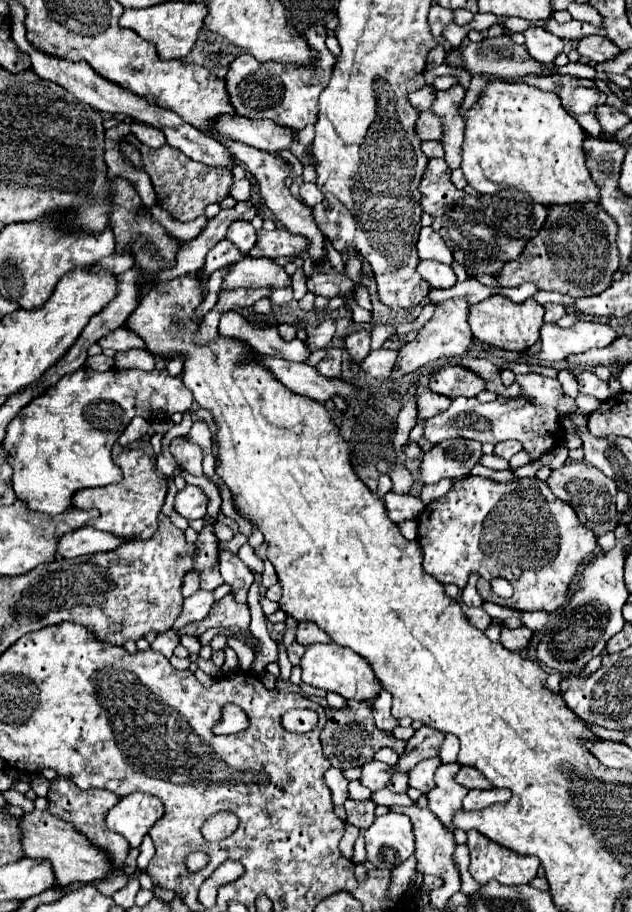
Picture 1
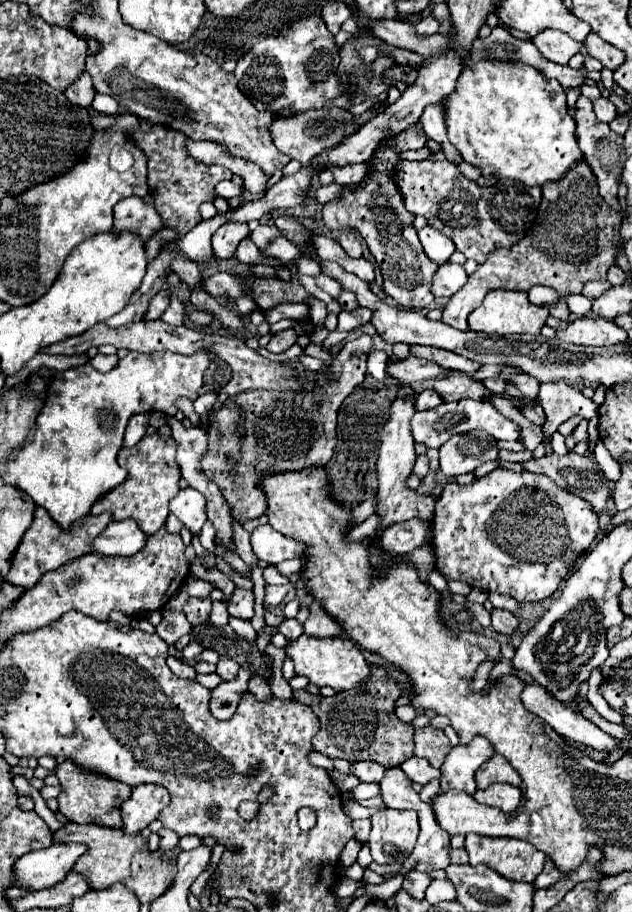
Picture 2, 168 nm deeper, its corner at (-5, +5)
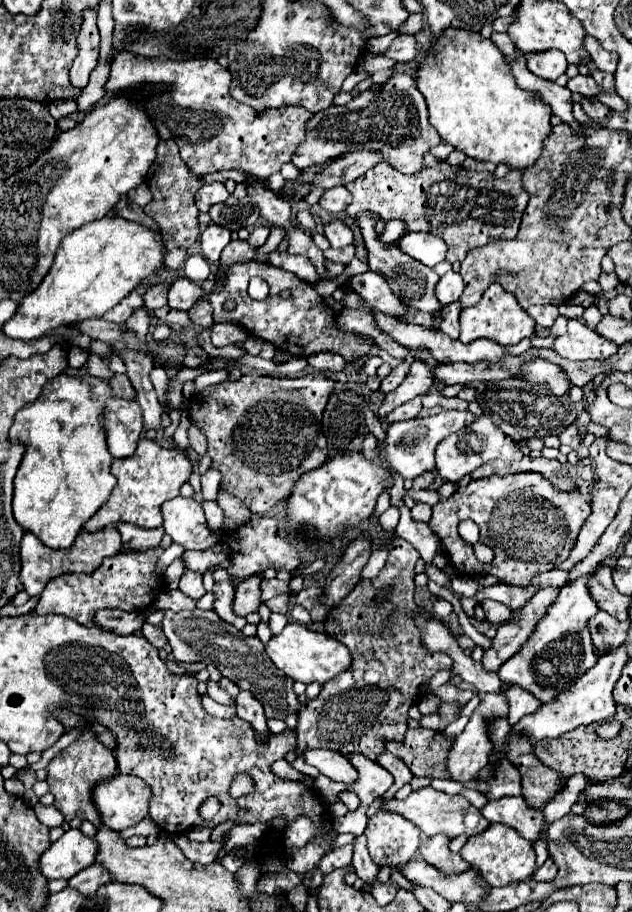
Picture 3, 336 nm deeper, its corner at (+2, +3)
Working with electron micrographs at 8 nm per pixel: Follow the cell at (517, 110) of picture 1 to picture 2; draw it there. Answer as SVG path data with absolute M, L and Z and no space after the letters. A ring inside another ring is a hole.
M479 63L479 67L471 67L471 71L459 75L455 91L443 103L449 141L459 149L463 161L481 169L483 177L515 179L525 185L543 187L547 181L561 181L583 159L575 139L575 119L567 109L565 89L555 79L543 79L533 67Z

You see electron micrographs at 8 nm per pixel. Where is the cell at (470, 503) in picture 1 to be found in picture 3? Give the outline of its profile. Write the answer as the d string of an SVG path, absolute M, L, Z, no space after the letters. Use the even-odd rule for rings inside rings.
M518 473L518 475L490 475L486 479L476 479L470 481L466 487L458 489L452 497L438 501L432 507L432 521L430 529L440 537L444 551L452 565L460 571L460 577L470 575L470 573L480 573L480 571L490 571L492 575L500 577L508 585L518 585L526 587L534 575L540 575L544 571L554 569L560 565L564 559L568 559L568 553L572 545L576 543L576 537L584 525L584 521L590 515L590 501L580 493L580 491L568 491L562 493L554 489L548 479L544 479L540 473ZM462 519L472 519L480 527L480 541L490 545L494 549L494 561L490 565L480 565L474 557L472 545L468 545L456 531L458 523Z

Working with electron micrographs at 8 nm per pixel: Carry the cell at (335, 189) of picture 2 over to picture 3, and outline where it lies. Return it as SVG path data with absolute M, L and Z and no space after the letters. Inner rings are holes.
M336 187L336 189L328 189L320 197L320 207L330 211L330 213L340 213L348 207L348 201L352 201L352 195L348 193L348 189L346 187Z

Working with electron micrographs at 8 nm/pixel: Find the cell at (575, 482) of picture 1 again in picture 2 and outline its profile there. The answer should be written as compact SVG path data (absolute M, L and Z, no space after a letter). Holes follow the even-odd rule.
M567 453L563 457L557 457L557 455L549 455L549 457L541 457L541 459L531 459L527 463L523 463L527 471L533 471L533 473L541 473L549 479L553 479L557 483L557 487L561 487L563 491L569 491L581 499L585 499L593 511L597 515L601 515L605 509L607 509L607 503L611 499L611 481L605 477L605 473L599 469L599 465L587 457L587 455L577 455L577 453Z

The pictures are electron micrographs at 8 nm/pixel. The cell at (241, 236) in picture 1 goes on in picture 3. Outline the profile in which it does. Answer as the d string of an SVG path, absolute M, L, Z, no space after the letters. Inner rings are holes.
M208 225L200 235L200 243L204 257L212 263L218 263L222 249L230 243L230 231L218 225Z

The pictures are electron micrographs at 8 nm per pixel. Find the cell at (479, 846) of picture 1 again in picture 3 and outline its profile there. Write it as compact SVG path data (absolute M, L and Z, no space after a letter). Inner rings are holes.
M490 823L486 831L472 835L468 839L468 843L464 845L464 849L460 851L462 859L472 863L476 869L480 869L480 873L484 875L484 879L492 885L492 887L504 887L516 881L526 881L532 877L534 873L534 863L536 863L536 853L530 841L524 841L514 829L508 829L506 825L500 823Z

